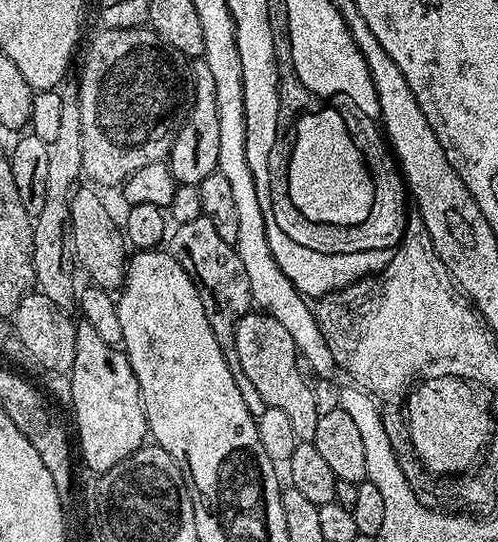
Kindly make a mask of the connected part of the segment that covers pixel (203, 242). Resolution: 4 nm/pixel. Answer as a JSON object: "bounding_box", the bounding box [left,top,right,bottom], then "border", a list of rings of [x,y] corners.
{"bounding_box":[168,217,266,419],"border":[[[207,217],[190,220],[188,224],[177,226],[174,231],[168,239],[168,249],[183,272],[187,272],[187,276],[197,285],[199,300],[203,300],[203,308],[207,312],[207,324],[211,324],[211,332],[215,332],[215,340],[219,340],[219,348],[227,360],[227,368],[231,368],[231,376],[235,376],[235,388],[239,388],[239,396],[243,396],[247,412],[251,412],[254,419],[263,416],[266,407],[263,396],[259,396],[259,388],[247,380],[243,364],[239,364],[239,352],[235,352],[237,321],[250,313],[253,306],[251,284],[247,284],[243,260],[239,260],[235,247],[227,244],[227,240],[222,240],[219,232],[215,232],[215,224],[211,224]]]}

